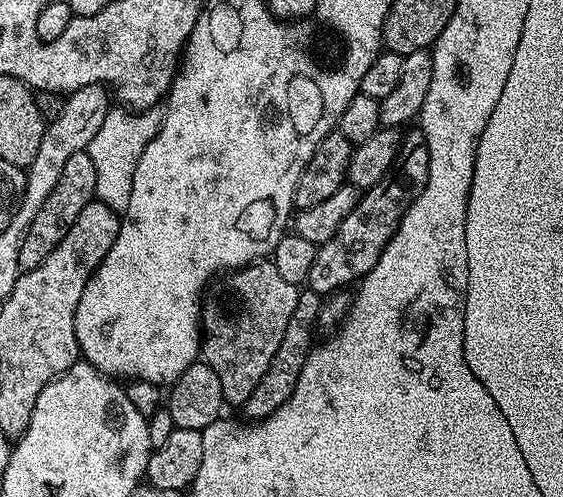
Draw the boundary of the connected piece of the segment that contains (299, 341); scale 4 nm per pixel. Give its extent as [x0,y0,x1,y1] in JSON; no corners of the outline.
[243,287,322,421]

